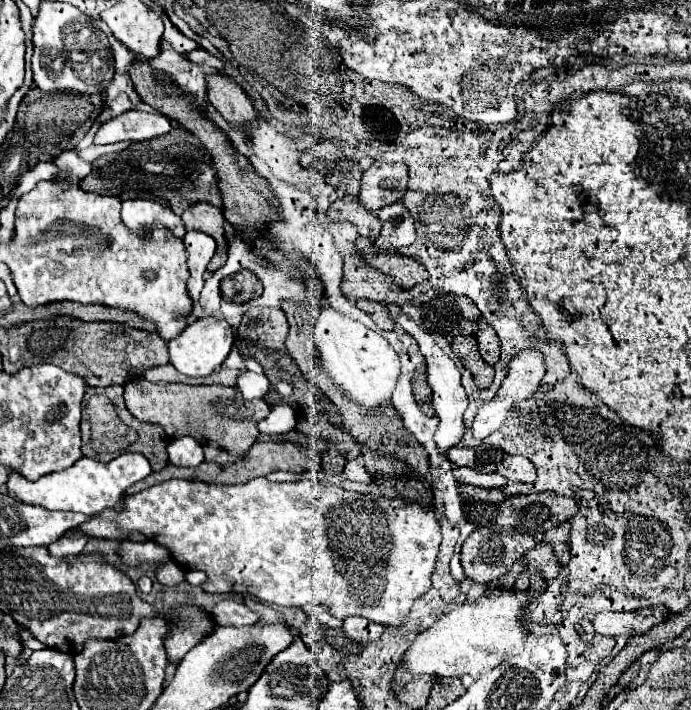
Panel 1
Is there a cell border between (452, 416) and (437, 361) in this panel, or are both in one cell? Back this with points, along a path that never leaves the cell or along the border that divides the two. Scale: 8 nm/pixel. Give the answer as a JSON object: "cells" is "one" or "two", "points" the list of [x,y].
{"cells":"one","points":[[447,372]]}

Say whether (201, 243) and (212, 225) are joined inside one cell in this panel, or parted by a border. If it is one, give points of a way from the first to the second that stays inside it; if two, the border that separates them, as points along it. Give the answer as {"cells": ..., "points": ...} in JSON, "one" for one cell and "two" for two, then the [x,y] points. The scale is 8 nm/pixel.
{"cells":"two","points":[[187,231],[205,232],[216,241],[217,250],[207,269]]}

